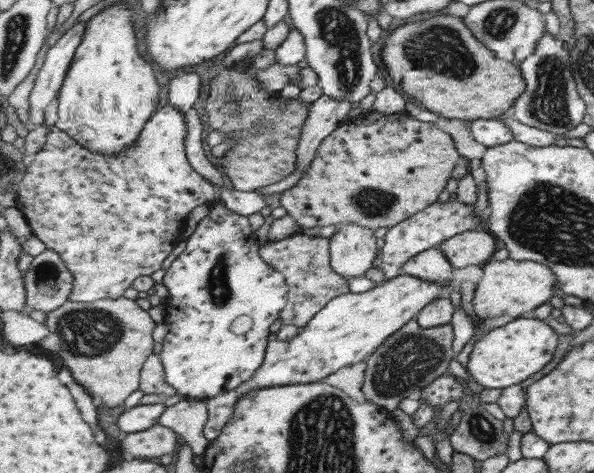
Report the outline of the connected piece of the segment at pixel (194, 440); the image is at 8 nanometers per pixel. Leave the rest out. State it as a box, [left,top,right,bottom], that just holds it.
[159,398,210,457]

